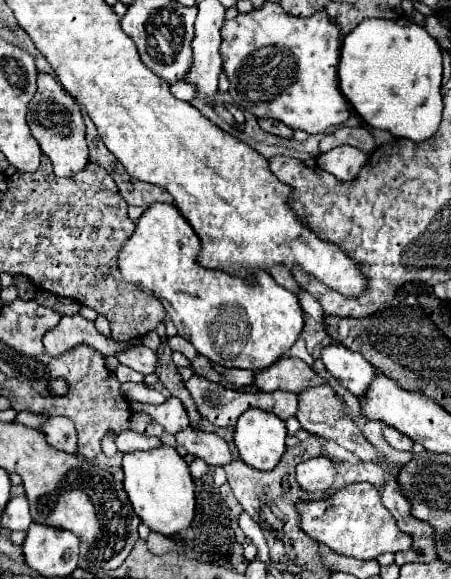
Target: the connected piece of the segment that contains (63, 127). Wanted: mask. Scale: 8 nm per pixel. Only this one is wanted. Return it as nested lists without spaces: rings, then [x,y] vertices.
[[[38,73],[38,91],[28,103],[28,125],[32,135],[40,143],[42,153],[52,161],[52,171],[56,177],[72,177],[88,163],[82,111],[50,73]]]

